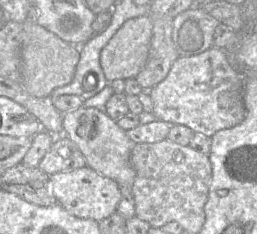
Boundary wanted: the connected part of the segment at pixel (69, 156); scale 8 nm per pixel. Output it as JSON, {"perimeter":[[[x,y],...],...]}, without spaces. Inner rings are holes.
{"perimeter":[[[57,135],[50,150],[39,163],[38,168],[51,176],[84,166],[86,166],[86,160],[77,145],[67,136]]]}

